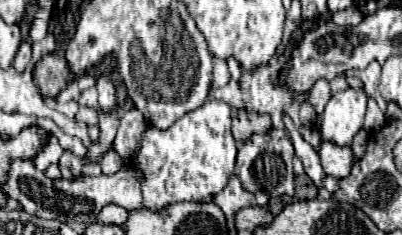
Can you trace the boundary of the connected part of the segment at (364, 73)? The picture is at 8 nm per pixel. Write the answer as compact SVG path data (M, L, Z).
M370 62L364 70L358 70L358 78L364 82L364 92L374 98L382 112L386 112L386 100L378 94L378 82L380 82L380 64Z

